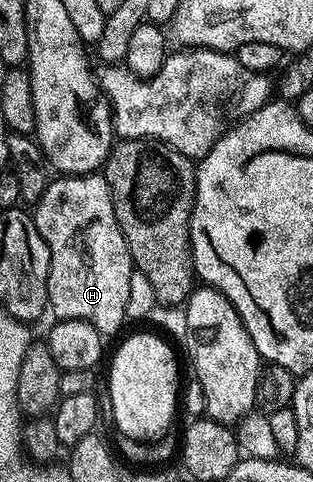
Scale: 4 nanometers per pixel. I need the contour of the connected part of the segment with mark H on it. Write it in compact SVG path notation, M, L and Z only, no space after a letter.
M64 174L56 179L53 179L49 183L48 188L42 194L42 198L34 205L34 219L38 226L38 234L42 234L46 246L50 250L50 274L48 275L48 302L50 312L53 312L53 317L56 320L85 320L86 322L90 322L99 330L101 336L111 338L123 324L126 324L126 301L130 298L130 274L134 271L134 265L132 255L128 249L128 242L123 236L118 220L115 218L114 202L112 200L110 186L102 174L85 174L82 176Z

